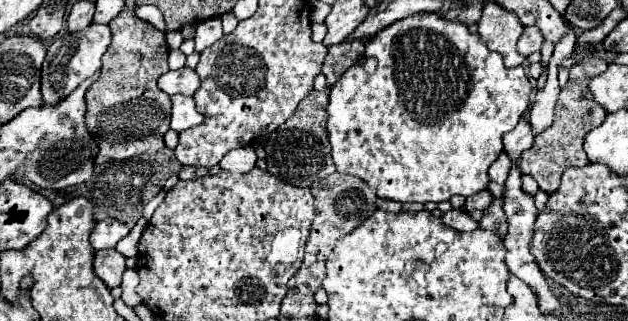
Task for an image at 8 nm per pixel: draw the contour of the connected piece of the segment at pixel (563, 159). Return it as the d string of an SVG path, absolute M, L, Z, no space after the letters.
M597 56L587 58L587 60L571 66L569 82L565 88L561 88L561 94L559 94L557 104L555 104L555 118L553 118L549 132L537 134L533 146L523 152L523 158L519 158L521 176L525 176L525 174L533 176L545 194L553 194L559 188L559 178L561 178L563 170L591 164L585 150L583 150L583 138L589 130L603 124L607 112L599 104L593 102L587 84L591 82L593 76L605 72L605 68L607 68L607 62L597 58Z

